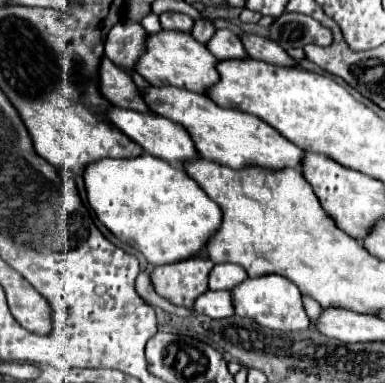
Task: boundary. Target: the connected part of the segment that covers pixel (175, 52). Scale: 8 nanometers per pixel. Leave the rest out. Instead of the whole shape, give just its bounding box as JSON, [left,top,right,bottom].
[137,29,219,95]

